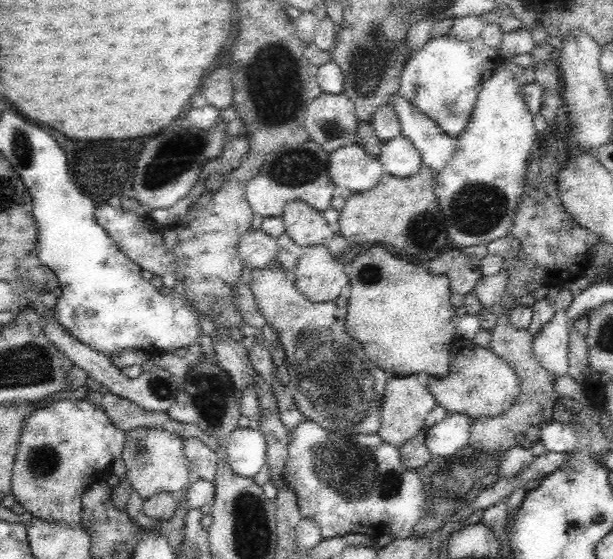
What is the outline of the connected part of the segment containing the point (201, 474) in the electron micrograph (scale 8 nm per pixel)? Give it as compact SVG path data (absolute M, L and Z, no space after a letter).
M188 437L184 440L184 455L191 463L195 478L214 482L217 467L217 452L210 449L201 439Z

